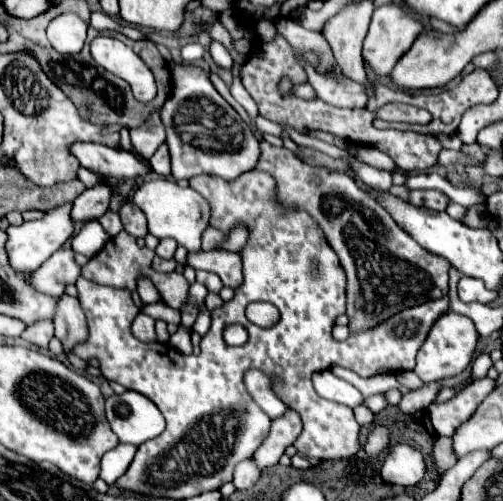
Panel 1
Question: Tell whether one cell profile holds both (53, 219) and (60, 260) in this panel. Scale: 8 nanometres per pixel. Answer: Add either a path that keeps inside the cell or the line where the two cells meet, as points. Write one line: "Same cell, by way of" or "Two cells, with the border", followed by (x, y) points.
Two cells, with the border (32, 272), (39, 269), (55, 251), (62, 247)

